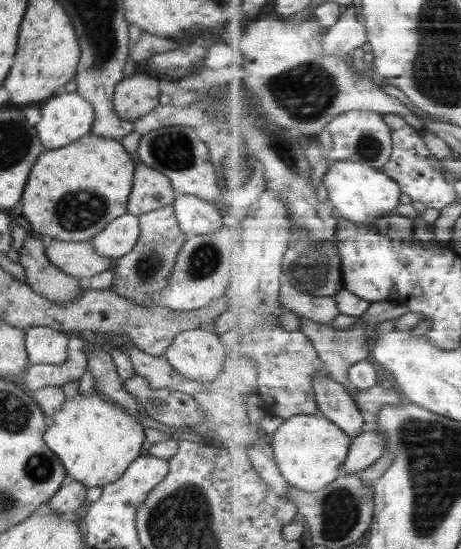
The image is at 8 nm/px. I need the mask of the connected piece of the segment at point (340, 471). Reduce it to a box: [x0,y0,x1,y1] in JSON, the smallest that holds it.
[268,414,355,492]

